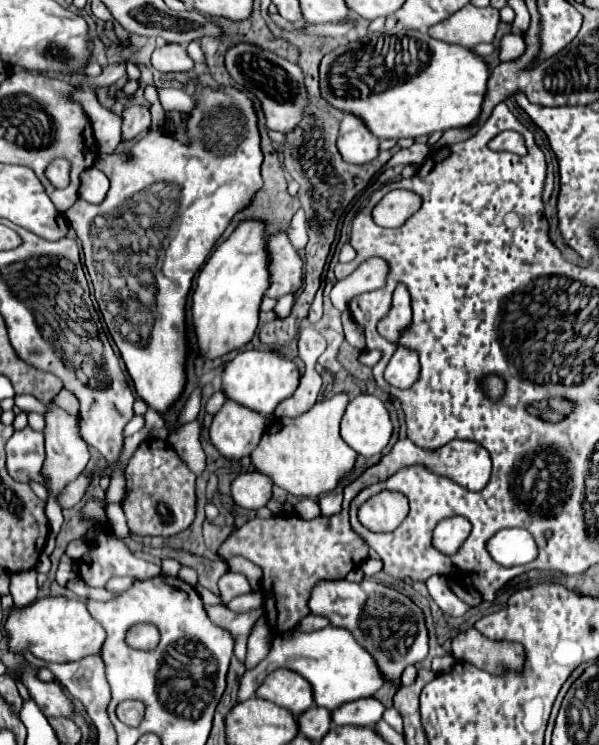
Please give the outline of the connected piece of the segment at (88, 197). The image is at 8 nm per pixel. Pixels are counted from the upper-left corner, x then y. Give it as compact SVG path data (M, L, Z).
M89 167L81 173L79 199L89 203L101 203L109 191L109 179L95 167Z

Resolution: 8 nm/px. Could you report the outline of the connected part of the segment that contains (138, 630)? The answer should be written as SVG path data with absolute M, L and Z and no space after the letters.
M135 625L127 633L127 643L135 645L135 649L155 649L159 643L159 631L153 625Z

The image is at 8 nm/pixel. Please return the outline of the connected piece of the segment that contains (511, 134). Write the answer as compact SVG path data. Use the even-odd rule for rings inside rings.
M503 131L499 133L491 143L489 147L493 151L508 151L519 156L527 154L527 148L524 142L524 138L515 131Z

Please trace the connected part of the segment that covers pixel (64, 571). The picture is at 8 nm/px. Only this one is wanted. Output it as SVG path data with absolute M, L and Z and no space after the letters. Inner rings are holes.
M63 555L61 561L59 561L59 569L57 569L57 579L55 579L55 581L57 581L61 587L65 587L67 581L73 579L73 577L77 577L77 563L75 563L71 557Z

